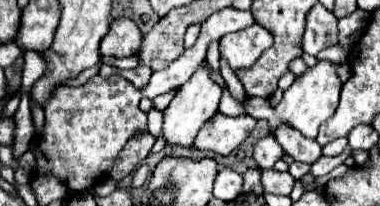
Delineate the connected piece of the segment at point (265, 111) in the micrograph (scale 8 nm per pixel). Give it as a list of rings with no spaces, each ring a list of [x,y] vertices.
[[[319,60],[317,66],[307,68],[307,72],[303,76],[299,76],[289,90],[283,92],[283,100],[275,108],[271,108],[267,100],[247,98],[245,100],[245,110],[255,120],[265,118],[269,122],[269,132],[273,132],[281,124],[287,124],[287,126],[299,130],[305,138],[317,138],[319,126],[325,120],[329,120],[337,110],[339,92],[341,92],[341,80],[337,78],[335,66],[331,62],[327,62],[327,60]]]

